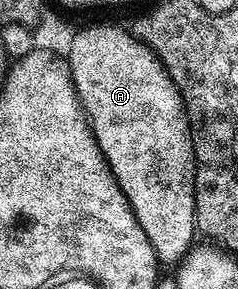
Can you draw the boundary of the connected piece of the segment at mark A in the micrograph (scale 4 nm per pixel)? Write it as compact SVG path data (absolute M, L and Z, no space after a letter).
M97 23L94 27L80 28L80 30L76 32L74 41L71 44L71 51L68 55L67 62L71 69L71 77L77 90L77 96L81 102L81 108L89 118L89 128L93 131L95 141L103 153L103 157L107 161L107 165L111 169L111 173L115 177L119 189L123 189L123 197L127 197L129 208L133 210L135 221L139 221L143 233L147 233L147 241L151 241L151 249L155 249L155 257L157 258L158 264L180 264L185 256L189 254L195 243L193 242L193 235L195 236L193 218L195 217L195 169L197 168L197 162L195 161L195 153L193 152L193 138L189 133L189 118L185 112L181 95L177 91L177 86L171 81L171 77L165 71L161 60L153 54L150 47L146 47L145 44L137 38L132 30L124 31L123 28L112 27L109 23Z

